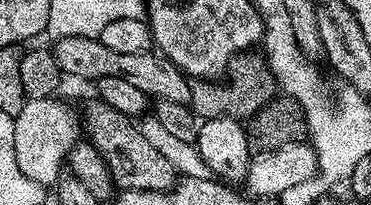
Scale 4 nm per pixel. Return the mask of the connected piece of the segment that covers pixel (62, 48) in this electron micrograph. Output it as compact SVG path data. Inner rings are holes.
M81 36L58 39L54 43L53 53L64 75L72 74L75 78L92 78L92 80L117 76L121 80L129 80L133 88L141 88L141 92L145 92L148 99L190 103L192 85L187 75L177 69L168 58L158 53L148 52L129 56L126 52L112 52L110 48L105 48L105 44L101 44L98 38Z

